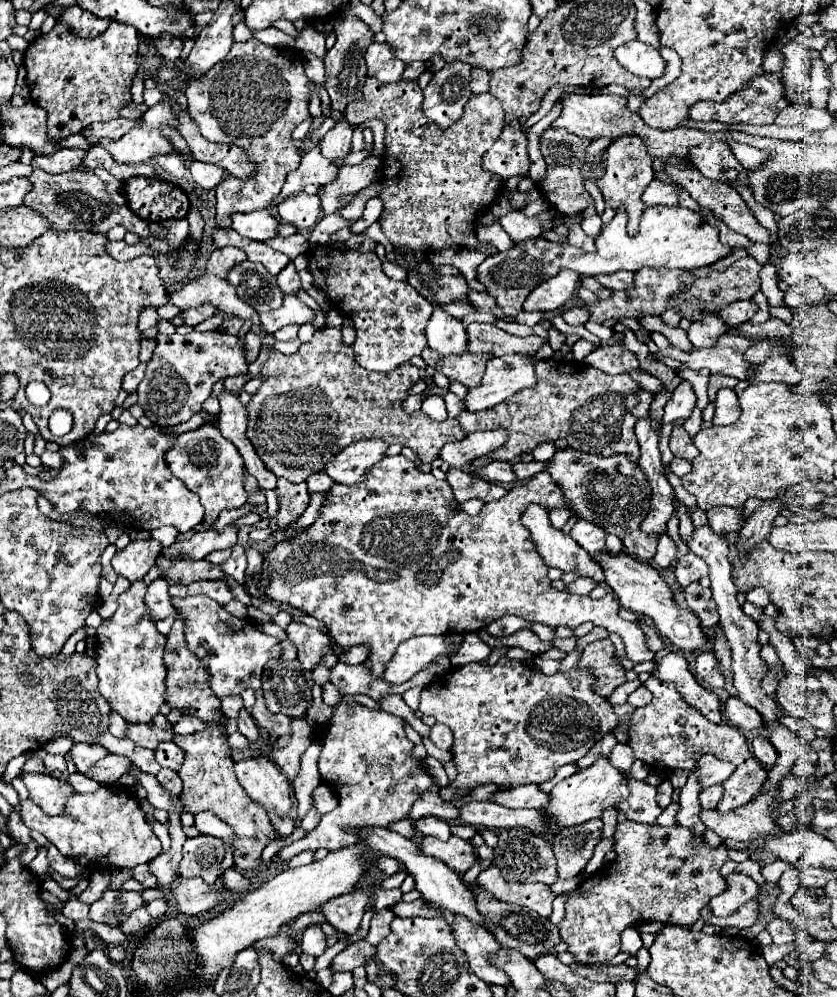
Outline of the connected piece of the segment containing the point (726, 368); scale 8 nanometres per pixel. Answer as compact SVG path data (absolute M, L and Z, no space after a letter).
M724 333L716 339L714 347L692 347L692 351L680 351L676 345L662 349L652 355L652 359L672 357L688 363L690 369L710 369L712 373L732 375L736 379L746 379L752 363L744 361L744 351L752 345L750 339Z

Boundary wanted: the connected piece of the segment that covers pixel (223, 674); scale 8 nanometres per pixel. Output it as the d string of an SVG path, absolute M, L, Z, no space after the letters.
M204 595L196 597L172 597L176 611L184 611L188 627L184 631L188 649L206 663L210 673L210 689L216 697L239 695L242 689L260 689L262 673L270 659L280 657L282 645L280 639L266 635L250 619L238 619L230 615L222 605L214 603Z

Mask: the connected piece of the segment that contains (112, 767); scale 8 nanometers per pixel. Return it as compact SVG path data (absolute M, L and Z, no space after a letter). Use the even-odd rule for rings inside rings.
M108 753L100 763L96 763L96 767L92 767L92 771L88 771L88 777L96 779L96 781L100 781L104 785L112 785L130 767L132 767L132 761L128 757L116 755L116 753Z

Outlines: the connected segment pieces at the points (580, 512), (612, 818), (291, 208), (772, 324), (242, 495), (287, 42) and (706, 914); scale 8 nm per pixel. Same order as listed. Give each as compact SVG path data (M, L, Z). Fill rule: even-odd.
M566 447L554 453L554 457L546 465L546 471L562 489L564 503L570 507L576 519L596 523L606 533L618 535L624 543L624 553L640 561L650 561L654 557L658 533L642 531L644 515L648 515L652 503L652 489L646 473L636 461L632 461L630 455L602 457Z
M608 809L608 811L604 811L604 815L602 815L602 823L604 823L602 837L614 837L614 833L616 833L616 825L618 825L618 821L616 821L616 809Z
M304 191L284 199L278 205L280 219L286 221L286 223L296 225L298 229L310 229L312 225L316 225L318 217L320 217L320 211L322 211L320 197L318 195L308 195Z
M774 317L762 325L742 323L738 327L738 331L742 331L744 335L750 335L754 339L774 339L774 337L790 337L792 335L792 327L780 319L774 319Z
M204 425L204 427L178 435L174 439L172 449L166 451L166 465L204 503L204 509L206 509L204 525L212 525L218 519L218 513L222 509L232 509L232 507L244 505L244 499L246 499L244 461L242 461L240 453L236 451L236 447L232 445L232 441L228 441L220 433L218 427Z
M270 27L268 31L252 31L254 37L258 41L264 41L266 45L274 45L274 47L294 47L294 37L286 35L284 31L276 29L276 27Z
M755 898L748 901L746 905L740 907L740 909L730 917L716 917L708 911L708 907L704 907L704 909L700 911L700 917L706 919L706 925L715 925L721 928L731 926L743 929L751 927L756 923L757 911L758 902Z

